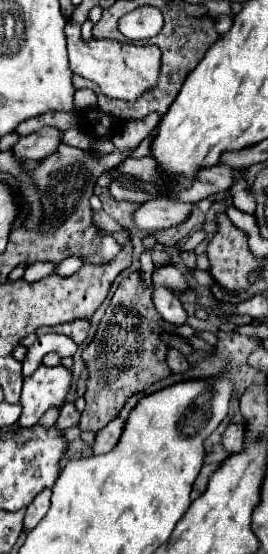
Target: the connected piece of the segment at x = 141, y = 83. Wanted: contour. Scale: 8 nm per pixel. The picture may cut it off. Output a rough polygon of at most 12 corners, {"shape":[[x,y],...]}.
{"shape":[[66,22],[70,70],[106,96],[154,86],[158,46],[92,38]]}

